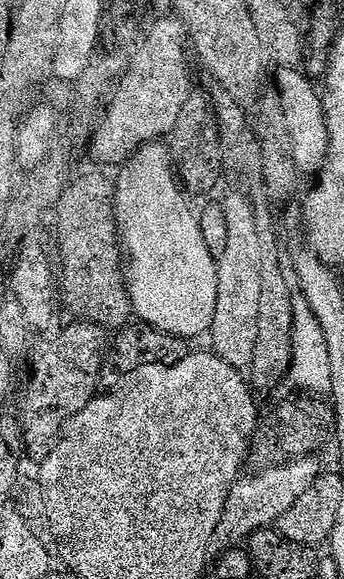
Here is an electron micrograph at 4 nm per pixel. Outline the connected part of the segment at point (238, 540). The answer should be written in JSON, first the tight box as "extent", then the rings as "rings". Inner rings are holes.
{"extent":[214,457,322,551],"rings":[[[312,457],[298,459],[284,466],[265,468],[254,477],[245,476],[234,483],[214,534],[215,546],[222,551],[230,546],[239,546],[252,532],[277,524],[278,519],[312,487],[322,473],[318,461]]]}

